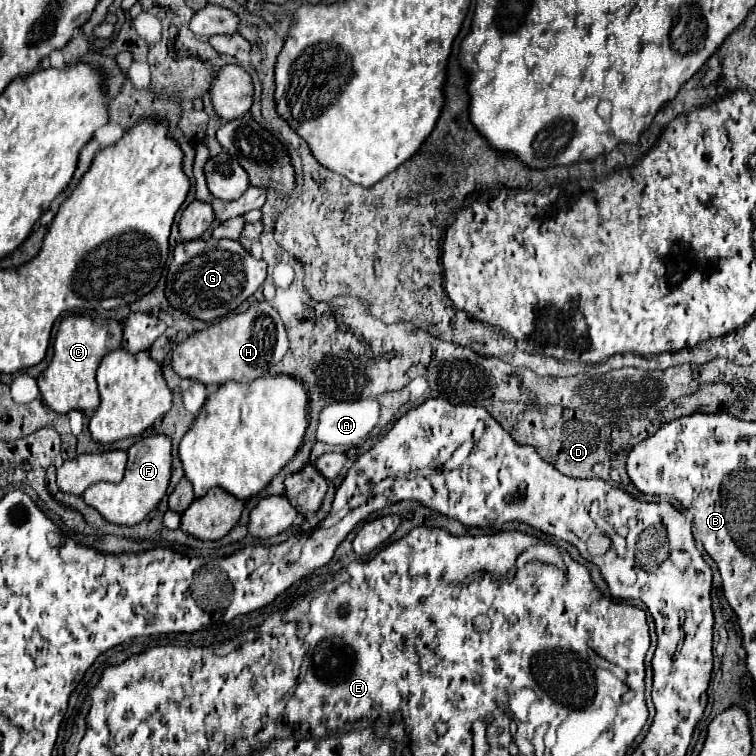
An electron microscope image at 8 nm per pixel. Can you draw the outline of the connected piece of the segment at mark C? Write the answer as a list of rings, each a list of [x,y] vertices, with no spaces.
[[[67,316],[61,320],[55,344],[53,360],[45,372],[39,374],[37,384],[41,390],[43,402],[57,414],[67,414],[71,410],[95,412],[99,406],[99,392],[95,382],[95,372],[103,356],[121,346],[121,324],[115,320],[95,322],[87,316]]]

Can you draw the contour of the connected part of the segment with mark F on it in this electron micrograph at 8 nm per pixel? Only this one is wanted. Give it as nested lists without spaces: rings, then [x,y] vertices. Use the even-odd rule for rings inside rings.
[[[163,434],[147,436],[139,442],[135,442],[129,450],[129,460],[127,460],[127,470],[125,476],[119,484],[93,484],[83,492],[83,500],[89,506],[95,506],[107,522],[121,524],[121,526],[133,526],[141,522],[151,510],[157,508],[161,498],[165,496],[169,488],[169,478],[171,478],[171,438]]]

